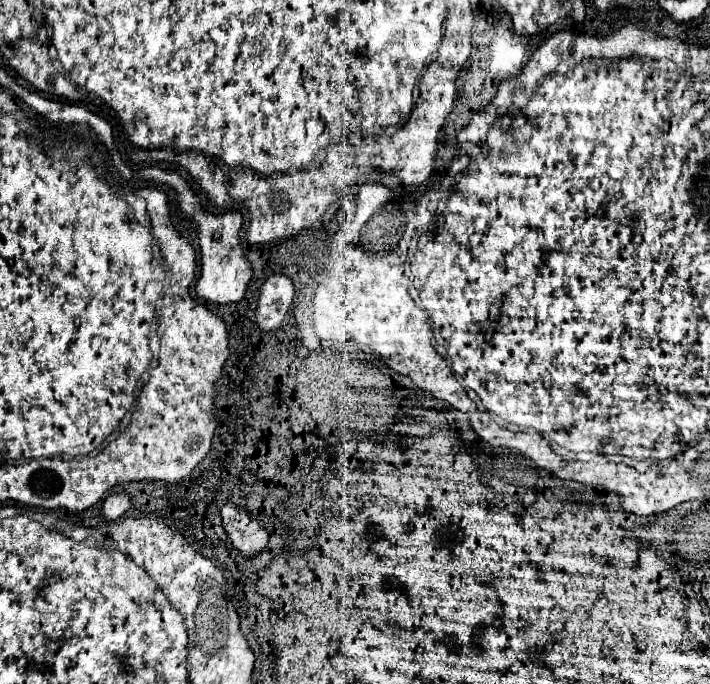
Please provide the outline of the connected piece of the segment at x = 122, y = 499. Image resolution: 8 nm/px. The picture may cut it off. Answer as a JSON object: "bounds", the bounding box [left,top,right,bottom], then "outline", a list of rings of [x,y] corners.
{"bounds":[102,494,130,520],"outline":[[[110,494],[102,504],[102,518],[116,520],[130,508],[130,496],[128,494]]]}

